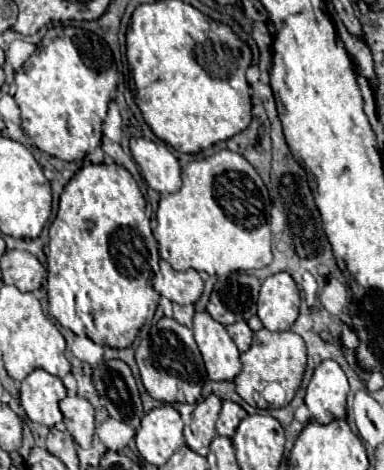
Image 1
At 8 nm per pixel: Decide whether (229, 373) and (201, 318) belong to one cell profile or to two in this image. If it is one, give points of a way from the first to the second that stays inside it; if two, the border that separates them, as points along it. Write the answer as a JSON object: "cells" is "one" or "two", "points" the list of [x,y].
{"cells":"one","points":[[210,325]]}

